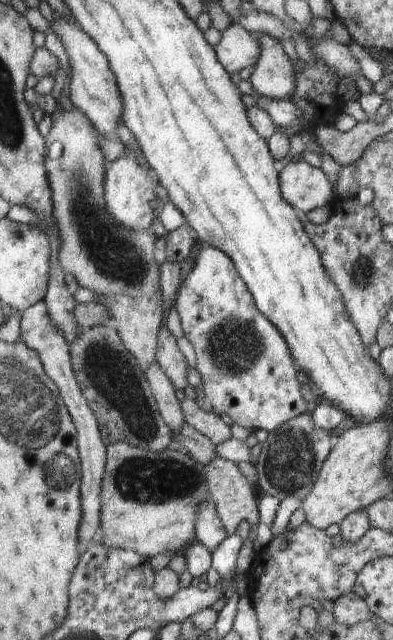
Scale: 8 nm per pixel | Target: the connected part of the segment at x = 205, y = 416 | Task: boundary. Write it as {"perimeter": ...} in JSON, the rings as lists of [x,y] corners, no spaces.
{"perimeter":[[[185,397],[179,403],[185,423],[201,432],[206,438],[209,438],[214,446],[232,438],[231,427],[226,425],[219,415],[201,409],[194,399]]]}

